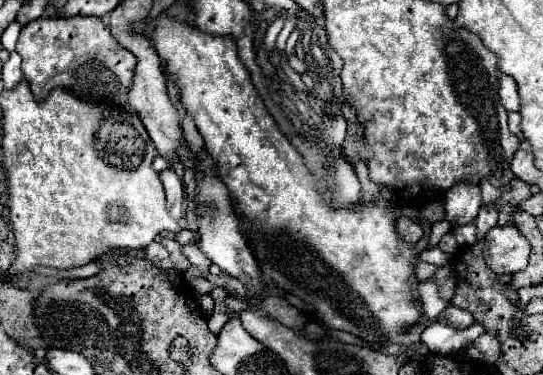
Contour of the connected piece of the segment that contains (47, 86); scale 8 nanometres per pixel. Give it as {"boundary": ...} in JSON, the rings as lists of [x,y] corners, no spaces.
{"boundary":[[[92,16],[38,18],[22,28],[16,52],[22,56],[22,74],[24,80],[30,84],[30,90],[36,100],[44,100],[54,88],[64,88],[76,98],[88,100],[92,104],[106,104],[106,98],[128,98],[136,70],[136,56],[114,40],[110,28],[100,18]]]}

